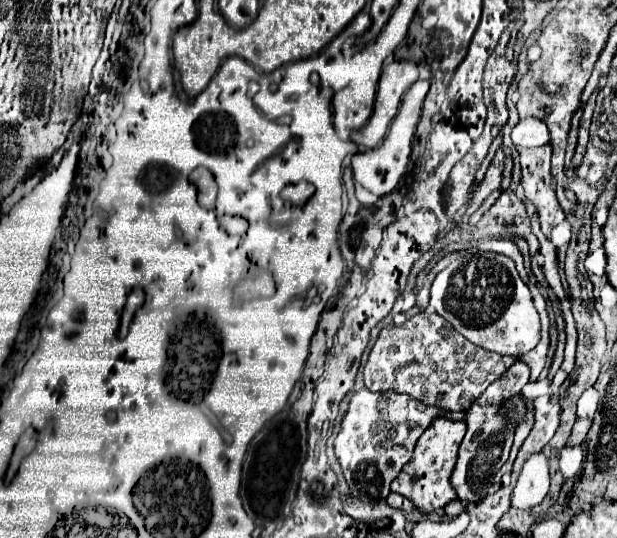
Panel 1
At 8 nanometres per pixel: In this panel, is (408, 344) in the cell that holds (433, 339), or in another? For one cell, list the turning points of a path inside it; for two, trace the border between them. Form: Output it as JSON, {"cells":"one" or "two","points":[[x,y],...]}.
{"cells":"one","points":[[426,331],[411,332]]}

